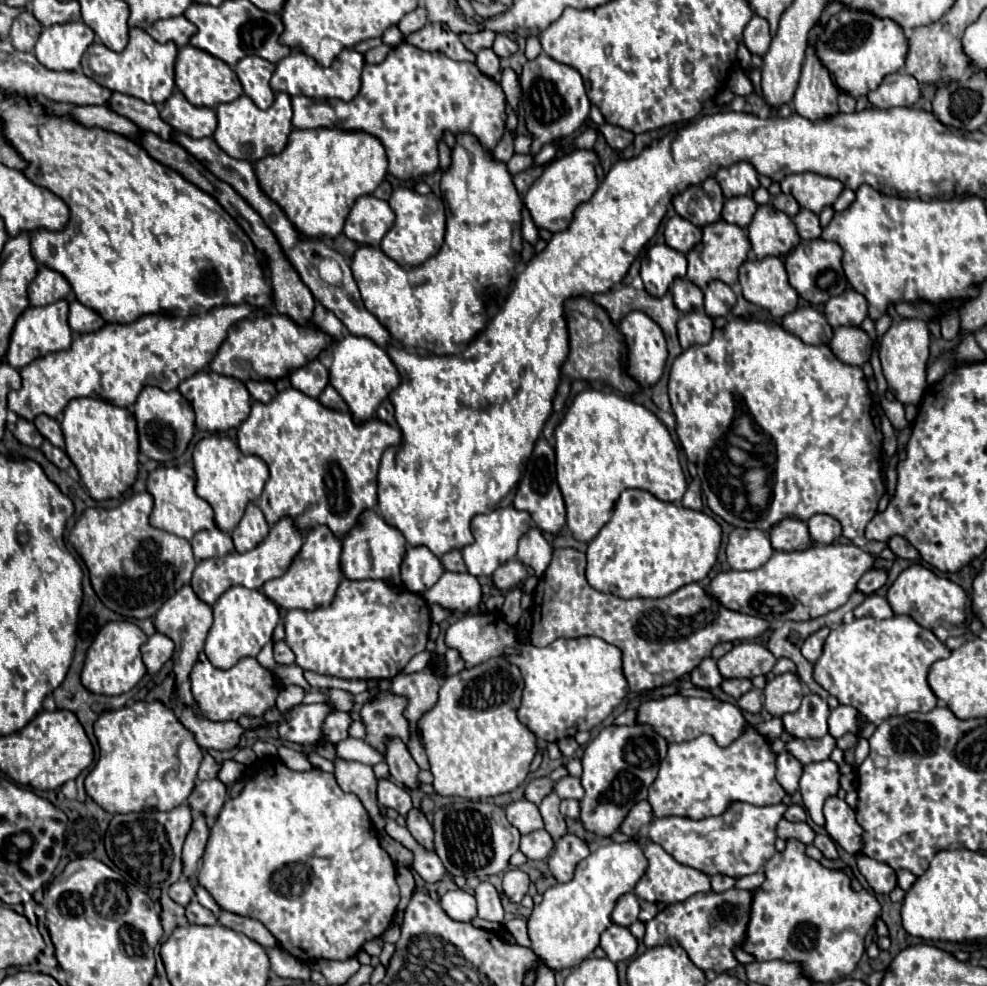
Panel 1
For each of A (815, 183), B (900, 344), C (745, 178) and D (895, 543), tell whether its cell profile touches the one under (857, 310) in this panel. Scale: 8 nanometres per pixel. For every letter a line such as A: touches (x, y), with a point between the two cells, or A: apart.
A: apart
B: apart
C: apart
D: apart

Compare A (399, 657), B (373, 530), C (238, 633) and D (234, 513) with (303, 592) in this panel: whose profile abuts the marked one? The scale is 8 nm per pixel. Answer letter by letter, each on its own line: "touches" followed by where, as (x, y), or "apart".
A: touches (319, 606)
B: touches (339, 558)
C: touches (269, 598)
D: apart

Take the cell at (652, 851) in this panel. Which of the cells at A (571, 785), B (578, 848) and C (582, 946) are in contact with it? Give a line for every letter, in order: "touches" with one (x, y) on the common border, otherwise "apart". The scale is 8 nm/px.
A: apart
B: apart
C: touches (646, 867)

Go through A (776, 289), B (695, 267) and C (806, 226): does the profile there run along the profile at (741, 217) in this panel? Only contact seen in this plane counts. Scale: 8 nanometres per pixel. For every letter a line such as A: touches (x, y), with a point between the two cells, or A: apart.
A: apart
B: touches (732, 223)
C: apart

